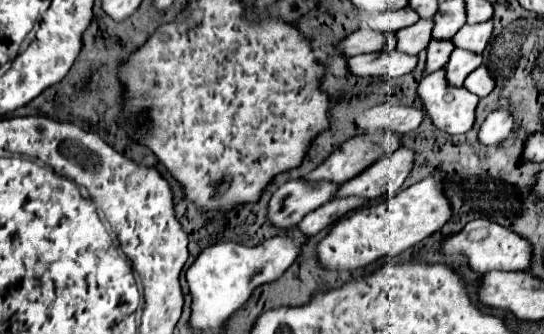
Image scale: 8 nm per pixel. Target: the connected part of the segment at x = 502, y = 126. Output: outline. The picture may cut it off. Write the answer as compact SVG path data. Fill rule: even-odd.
M509 110L491 112L487 116L487 120L483 122L483 126L481 126L479 142L487 144L487 146L499 144L499 142L503 142L509 136L511 128L513 128L513 116L511 116Z

